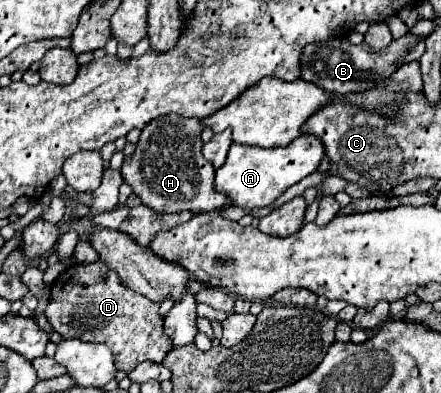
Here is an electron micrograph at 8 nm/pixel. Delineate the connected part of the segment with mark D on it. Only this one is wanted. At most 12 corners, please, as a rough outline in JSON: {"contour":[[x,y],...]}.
{"contour":[[74,262],[44,312],[62,338],[106,344],[116,368],[172,350],[158,302],[104,262]]}

